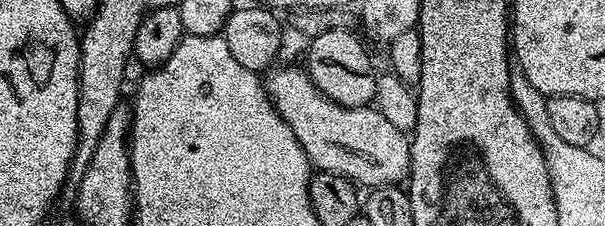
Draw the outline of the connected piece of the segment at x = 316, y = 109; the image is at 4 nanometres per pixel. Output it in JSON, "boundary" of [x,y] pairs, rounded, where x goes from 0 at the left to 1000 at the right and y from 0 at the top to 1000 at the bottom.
{"boundary":[[[471,288],[466,305],[453,301],[443,341],[445,438],[474,562],[481,562],[519,752],[567,774],[597,827],[656,819],[674,788],[678,611],[640,544],[621,473],[567,478],[531,416],[502,301]]]}

